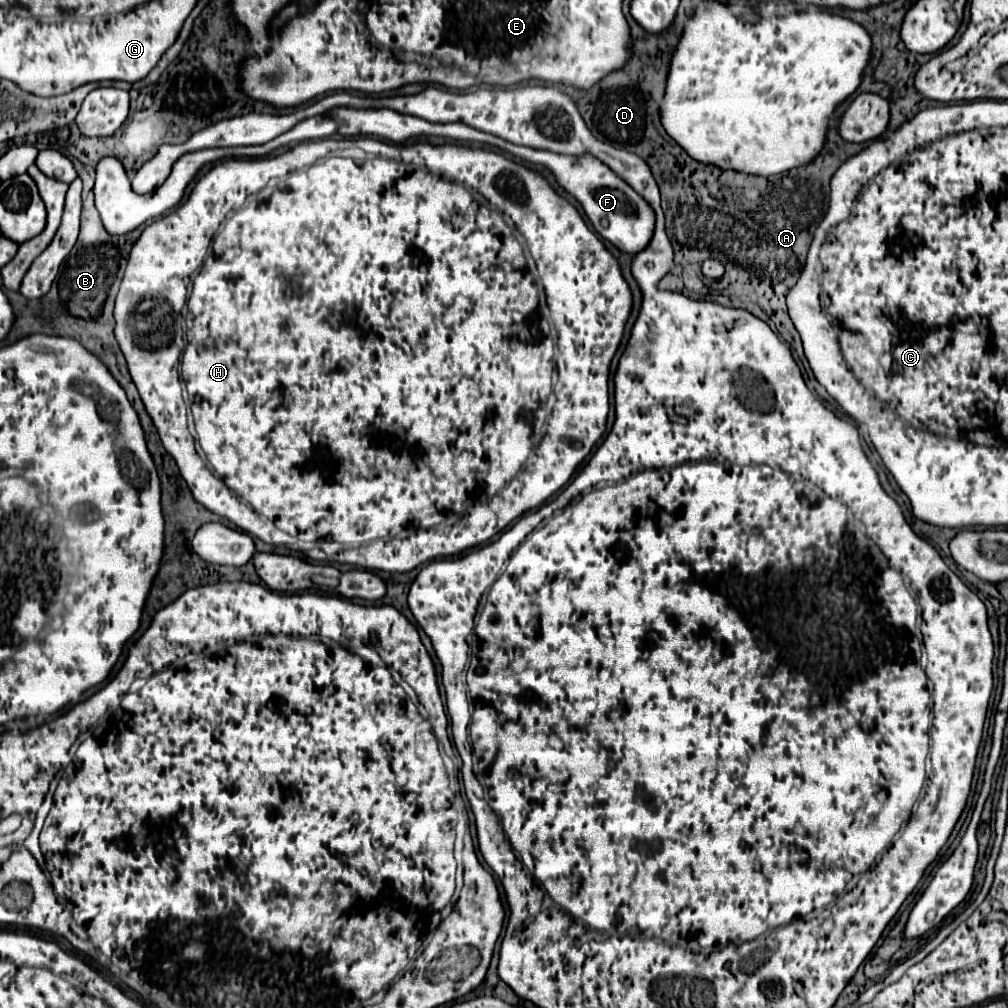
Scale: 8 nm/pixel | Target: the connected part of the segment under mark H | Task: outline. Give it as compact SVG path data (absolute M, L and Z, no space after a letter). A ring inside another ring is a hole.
M372 137L372 138L360 138L360 140L340 140L340 141L339 141L339 140L335 140L335 139L331 139L331 138L328 138L328 139L320 139L320 140L316 140L316 141L315 141L315 140L312 140L312 141L305 141L305 142L302 142L302 144L297 144L297 145L295 145L295 146L294 146L294 147L292 147L292 148L290 148L290 149L288 149L288 152L284 152L284 154L280 154L280 156L274 156L274 155L271 155L271 156L266 156L266 157L262 157L262 158L228 158L228 159L227 159L227 158L226 158L226 159L224 159L224 160L222 160L222 161L219 161L219 162L217 162L217 163L216 163L216 164L214 164L214 165L213 165L213 166L212 166L212 170L210 170L210 172L208 172L208 174L204 174L204 176L202 176L202 178L200 178L200 180L198 180L198 184L196 184L196 186L194 186L194 190L192 190L192 194L190 194L190 196L188 196L188 200L186 200L186 202L184 202L184 204L182 204L182 206L180 206L180 208L176 208L176 210L174 210L174 212L170 212L170 214L166 214L166 216L162 216L162 218L160 218L160 222L158 222L158 220L154 220L154 222L152 222L152 224L150 224L150 226L146 226L146 228L144 228L144 232L142 232L142 234L140 234L140 238L138 238L138 240L136 240L136 244L134 244L134 246L132 246L132 252L130 252L130 260L128 260L128 266L126 266L126 274L124 274L124 278L122 278L122 284L120 284L120 290L119 290L119 292L118 292L118 296L117 296L117 298L116 298L116 310L114 310L114 320L116 320L116 338L118 338L118 344L120 344L120 348L122 348L122 352L124 352L124 356L126 356L126 362L128 362L128 370L130 370L130 376L132 376L132 380L134 380L134 384L136 384L136 388L138 388L138 392L140 392L140 398L142 398L142 402L144 402L144 406L146 406L146 412L148 412L148 414L150 414L150 418L152 418L152 422L154 422L154 426L156 426L156 430L158 430L158 436L160 436L160 440L162 440L162 444L164 444L164 448L166 448L166 450L168 450L168 454L170 454L170 456L172 456L172 458L174 458L174 460L176 460L176 464L178 464L178 470L180 470L180 474L182 474L182 478L184 478L184 480L186 480L186 484L188 484L188 488L190 488L190 490L192 490L192 494L194 494L194 498L196 498L196 500L198 500L198 502L200 502L200 504L202 504L202 506L206 506L206 508L208 508L208 510L210 510L210 512L214 512L214 514L218 514L218 516L224 516L224 518L228 518L228 520L230 520L230 522L232 522L232 524L236 524L236 526L238 526L238 528L240 528L240 530L244 530L244 532L248 532L248 534L250 534L250 535L251 535L251 536L253 536L253 537L256 537L256 538L258 538L258 539L260 539L260 540L264 540L264 542L272 542L272 544L273 544L273 545L276 545L276 546L279 546L279 545L281 545L281 544L286 544L286 542L282 542L282 540L276 540L276 538L278 538L278 532L280 532L280 534L288 534L288 536L292 536L292 538L294 538L294 540L302 540L302 542L316 542L316 540L320 540L320 538L322 538L322 540L330 540L330 542L340 542L340 544L344 544L344 548L342 548L342 550L340 550L340 552L338 552L338 554L334 554L334 556L332 556L332 560L334 560L334 562L342 562L342 564L354 564L354 566L362 566L362 568L366 568L366 570L386 570L386 572L408 572L408 570L414 570L414 568L416 568L416 566L420 566L420 564L426 564L426 562L430 562L430 560L432 560L432 558L442 558L442 556L458 556L458 554L460 554L460 552L464 552L464 550L468 550L468 548L472 548L472 546L478 546L478 544L482 544L482 542L486 542L486 540L490 540L490 538L492 538L492 536L494 536L494 534L498 534L498 532L500 532L500 530L504 530L504 528L506 528L506 526L508 526L508 524L510 524L510 522L512 522L512 520L516 520L516 518L518 518L518 516L522 516L522 514L524 514L524 512L526 512L526 510L532 510L532 508L536 508L536 506L540 506L540 504L542 504L542 502L544 502L544 500L548 500L548 498L550 498L550 496L552 496L552 494L554 494L554 492L556 492L556 490L560 490L560 488L562 488L562 486L564 486L564 484L566 484L566 482L568 482L568 480L570 480L570 476L572 476L572 474L574 474L574 470L576 470L576 466L578 466L578 464L580 464L580 462L582 462L582 460L584 460L584 458L586 458L586 456L588 456L588 454L590 454L590 452L592 452L592 448L594 448L594 444L596 444L596 442L598 442L598 440L600 440L600 438L602 438L602 434L604 434L604 432L606 432L606 420L608 420L608 406L610 406L610 402L608 402L608 374L610 374L610 362L612 362L612 356L614 356L614 352L616 352L616 348L618 348L618 344L620 344L620 338L622 338L622 330L624 330L624 324L626 324L626 320L628 320L628 314L630 314L630 308L632 308L632 294L630 294L630 288L628 288L628 284L626 284L626 280L624 280L624 278L622 278L622 272L620 272L620 268L618 268L618 262L616 262L616 258L614 258L614 256L612 256L612 254L610 254L610 252L608 252L608 250L606 250L606 248L604 248L604 244L602 244L602 242L600 242L600 238L598 238L598 236L596 236L596 234L594 234L594 232L592 232L592 230L590 230L590 228L588 228L588 226L586 226L586 222L584 222L584 219L583 219L583 217L582 217L582 215L581 215L581 214L578 214L578 210L576 210L576 208L574 208L574 206L572 206L572 204L570 204L570 202L566 202L566 200L564 200L564 198L562 198L562 196L558 196L558 194L556 194L556 192L554 192L554 188L552 188L552 186L550 186L550 184L548 184L548 182L546 182L546 180L544 180L544 178L542 178L542 176L540 176L540 174L536 174L536 172L534 172L534 170L528 170L528 168L524 168L524 166L522 166L522 164L516 164L516 162L514 162L514 160L510 160L510 158L506 158L506 156L502 156L502 154L496 154L496 152L492 152L492 150L480 150L480 148L462 148L462 146L454 146L454 144L444 144L444 146L432 146L432 144L410 144L410 146L394 146L394 144L388 144L388 142L380 142L380 140L377 140L377 139L378 139L378 138L374 138L374 137ZM520 238L524 238L524 240L526 240L526 244L528 244L528 250L530 250L530 252L532 252L532 258L534 258L534 262L535 262L535 266L533 266L533 267L534 267L534 268L533 268L533 272L534 272L534 275L535 275L535 277L537 277L537 278L536 278L536 279L537 279L537 284L538 284L538 287L539 287L539 290L540 290L540 289L542 289L542 294L539 294L539 296L538 296L538 292L537 292L537 285L536 285L536 280L534 280L534 276L532 276L532 274L530 274L530 272L528 272L528 268L529 268L529 269L532 269L532 266L526 266L526 257L525 257L525 253L524 253L524 245L523 245L523 242L522 242L522 239L520 239ZM196 270L200 270L200 272L198 272L198 276L196 276L196 280L194 280L194 290L192 290L192 296L190 296L190 300L188 300L188 314L186 314L186 342L184 342L184 334L182 334L182 322L184 322L184 318L182 318L182 308L184 308L184 302L186 302L186 290L188 290L188 282L190 282L190 276L192 276L192 274L194 274L194 272L196 272ZM518 270L522 270L522 290L518 290Z

